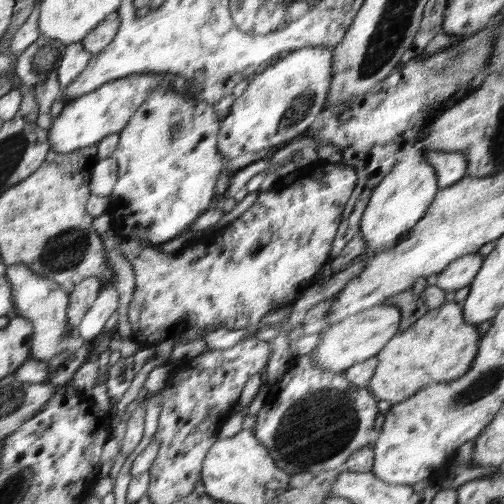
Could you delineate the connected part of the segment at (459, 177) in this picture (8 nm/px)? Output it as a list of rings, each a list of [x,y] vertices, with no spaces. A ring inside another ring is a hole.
[[[428,151],[422,155],[435,168],[439,190],[456,185],[467,177],[467,158],[461,153]]]

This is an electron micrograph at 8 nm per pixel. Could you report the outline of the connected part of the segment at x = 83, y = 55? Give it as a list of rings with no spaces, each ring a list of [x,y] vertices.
[[[83,41],[69,45],[66,56],[57,70],[62,89],[73,85],[80,75],[85,73],[85,70],[91,65],[93,55]]]

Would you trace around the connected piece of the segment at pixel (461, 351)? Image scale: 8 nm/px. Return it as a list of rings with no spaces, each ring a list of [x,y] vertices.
[[[448,301],[428,310],[404,332],[397,332],[377,354],[378,364],[369,386],[380,400],[395,405],[414,397],[432,382],[452,382],[462,377],[475,362],[484,332],[464,318],[465,301]]]

